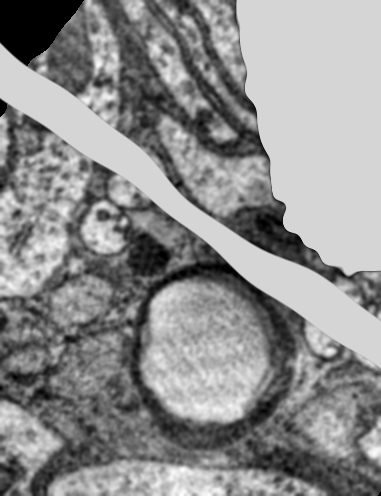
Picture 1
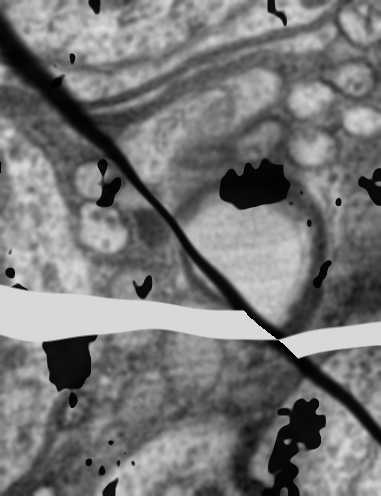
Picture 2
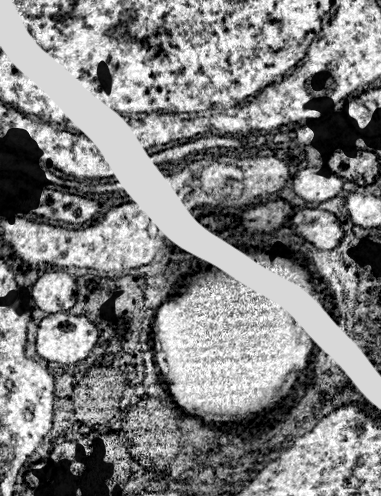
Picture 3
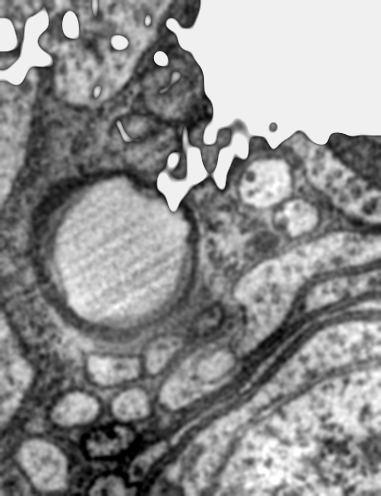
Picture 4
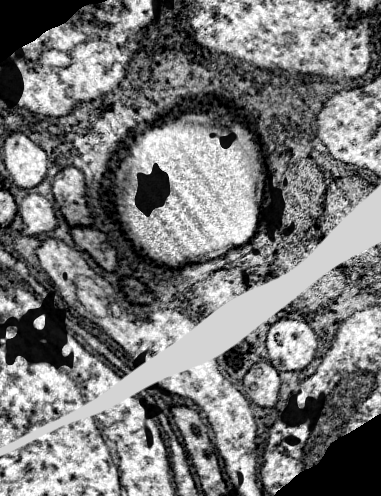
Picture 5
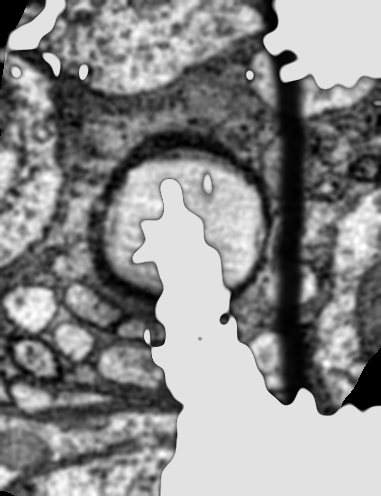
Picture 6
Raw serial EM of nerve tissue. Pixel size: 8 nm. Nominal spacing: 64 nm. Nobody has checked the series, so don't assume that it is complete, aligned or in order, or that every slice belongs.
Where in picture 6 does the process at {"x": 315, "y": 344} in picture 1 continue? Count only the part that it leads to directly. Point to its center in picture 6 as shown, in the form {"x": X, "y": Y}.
{"x": 79, "y": 298}

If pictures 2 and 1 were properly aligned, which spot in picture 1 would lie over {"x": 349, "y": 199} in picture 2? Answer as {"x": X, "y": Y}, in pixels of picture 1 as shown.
{"x": 318, "y": 392}

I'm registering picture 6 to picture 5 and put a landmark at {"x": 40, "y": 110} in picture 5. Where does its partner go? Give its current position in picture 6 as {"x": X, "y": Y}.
{"x": 11, "y": 252}

